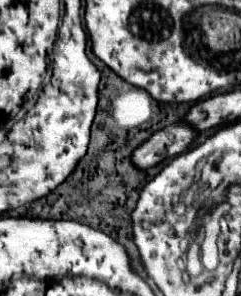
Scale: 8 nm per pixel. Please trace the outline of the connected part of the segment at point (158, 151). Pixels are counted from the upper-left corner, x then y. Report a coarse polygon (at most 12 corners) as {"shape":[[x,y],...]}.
{"shape":[[171,124],[139,144],[131,164],[147,170],[187,150],[197,132]]}

